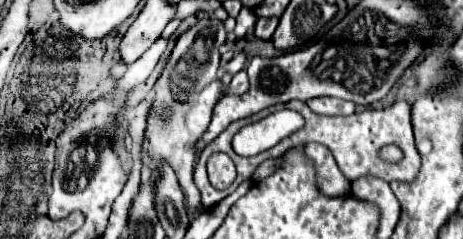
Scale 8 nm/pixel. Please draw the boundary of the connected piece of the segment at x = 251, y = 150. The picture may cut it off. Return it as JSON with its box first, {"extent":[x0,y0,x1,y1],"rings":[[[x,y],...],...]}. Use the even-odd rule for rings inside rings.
{"extent":[232,110,305,156],"rings":[[[278,110],[258,120],[256,124],[248,124],[240,132],[236,132],[232,140],[232,148],[238,156],[256,156],[276,146],[282,138],[290,136],[292,132],[300,130],[304,125],[305,120],[298,112]]]}

